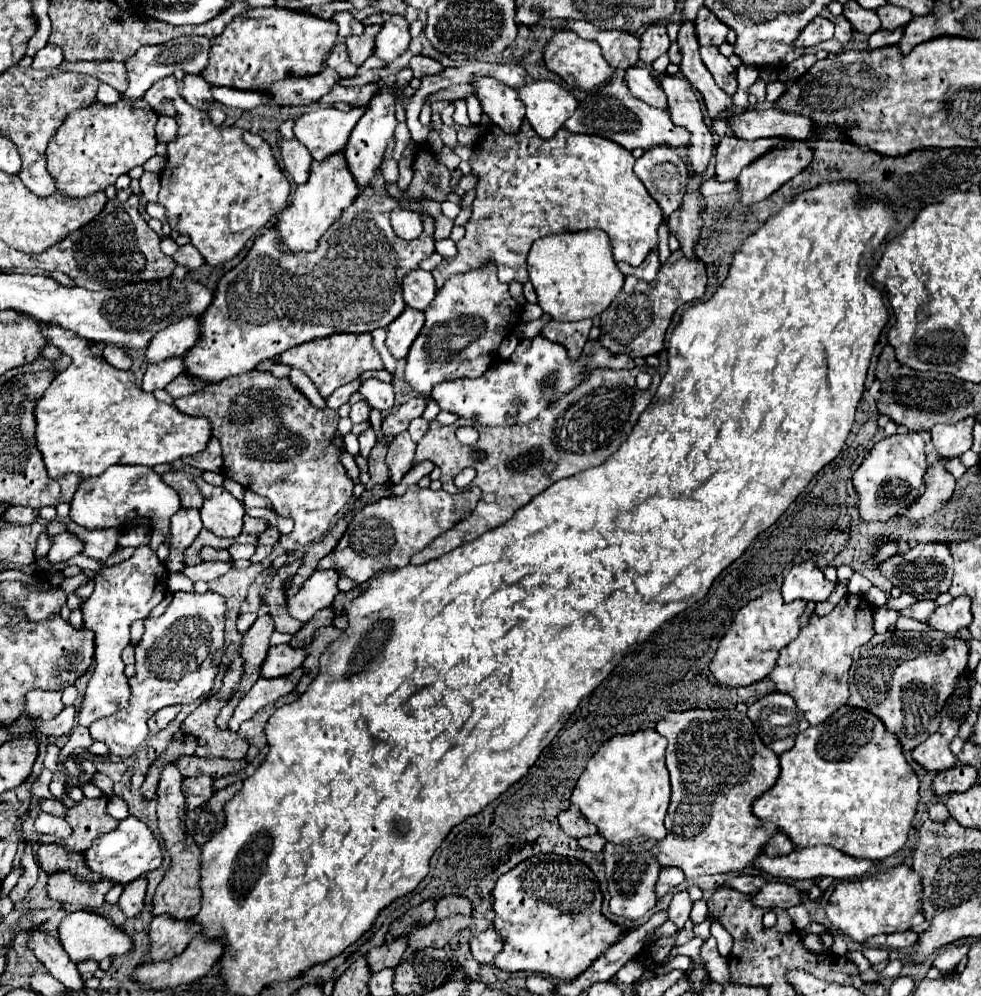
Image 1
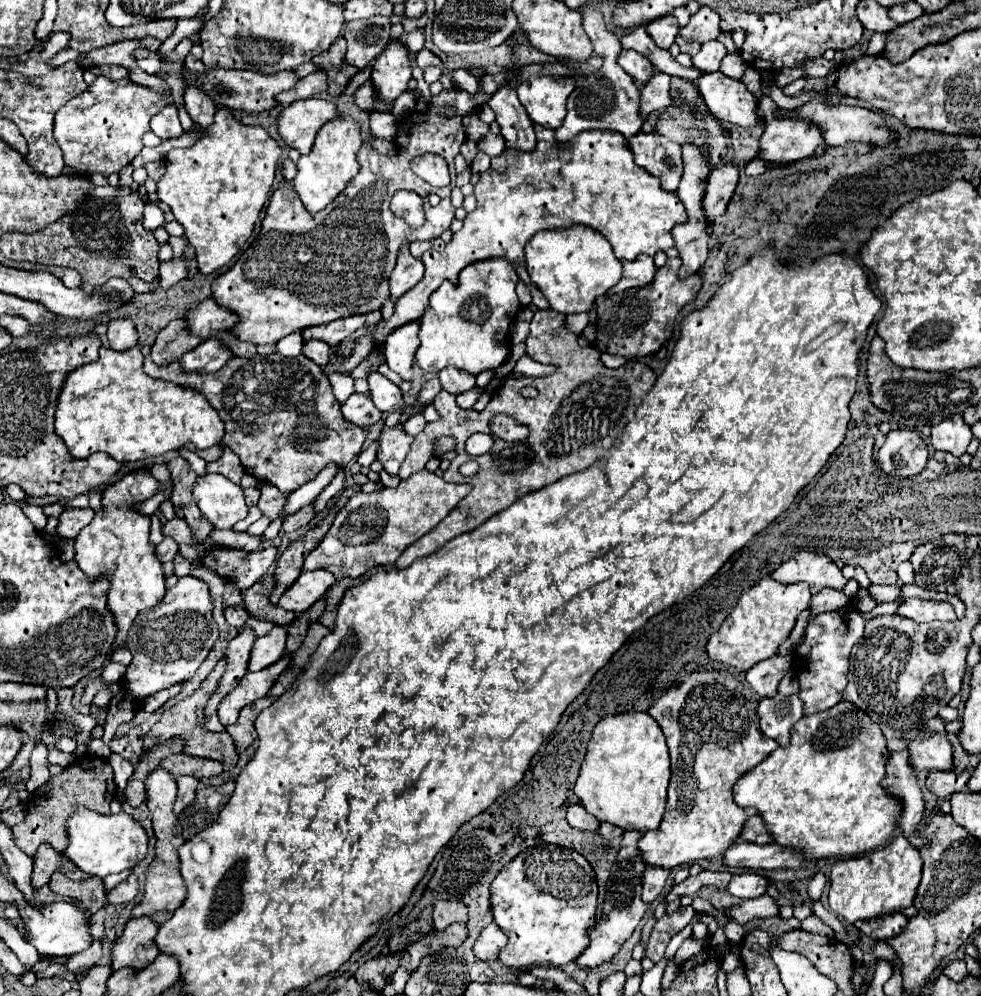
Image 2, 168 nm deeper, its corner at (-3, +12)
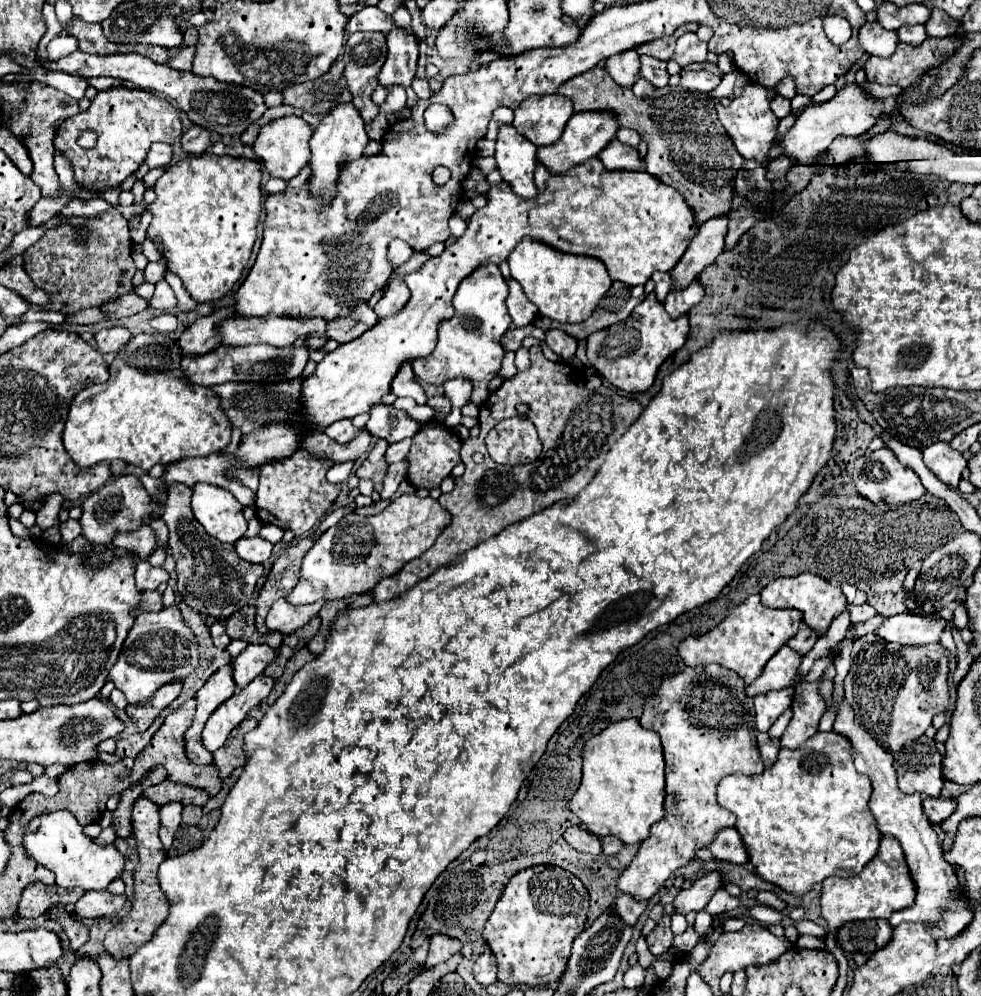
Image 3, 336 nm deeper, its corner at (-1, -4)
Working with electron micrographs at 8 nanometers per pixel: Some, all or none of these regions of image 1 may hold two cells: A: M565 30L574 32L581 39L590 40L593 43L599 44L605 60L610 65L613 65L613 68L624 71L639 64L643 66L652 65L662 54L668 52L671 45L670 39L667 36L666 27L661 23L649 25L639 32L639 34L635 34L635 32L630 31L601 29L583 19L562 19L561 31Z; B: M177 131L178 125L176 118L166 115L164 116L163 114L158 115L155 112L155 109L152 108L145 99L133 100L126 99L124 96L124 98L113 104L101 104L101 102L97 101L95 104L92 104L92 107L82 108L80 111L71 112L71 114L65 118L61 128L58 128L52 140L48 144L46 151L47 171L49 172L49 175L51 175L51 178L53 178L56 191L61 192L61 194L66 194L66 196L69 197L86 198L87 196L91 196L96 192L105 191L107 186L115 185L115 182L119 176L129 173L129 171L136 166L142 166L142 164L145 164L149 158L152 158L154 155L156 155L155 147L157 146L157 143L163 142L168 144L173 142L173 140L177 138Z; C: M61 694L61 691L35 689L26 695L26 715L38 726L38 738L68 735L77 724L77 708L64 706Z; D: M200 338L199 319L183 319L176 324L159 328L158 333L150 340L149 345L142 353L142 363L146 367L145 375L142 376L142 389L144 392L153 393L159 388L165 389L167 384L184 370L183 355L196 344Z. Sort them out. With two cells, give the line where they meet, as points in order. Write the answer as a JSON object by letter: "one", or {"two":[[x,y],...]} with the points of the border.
{"A":{"two":[[637,34],[636,36],[639,41],[637,56],[640,63]]},"B":{"two":[[158,115],[154,127],[158,142]]},"C":{"two":[[64,706],[56,715],[48,720],[34,719]]},"D":{"two":[[181,357],[168,357],[159,363],[150,363],[146,367]]}}

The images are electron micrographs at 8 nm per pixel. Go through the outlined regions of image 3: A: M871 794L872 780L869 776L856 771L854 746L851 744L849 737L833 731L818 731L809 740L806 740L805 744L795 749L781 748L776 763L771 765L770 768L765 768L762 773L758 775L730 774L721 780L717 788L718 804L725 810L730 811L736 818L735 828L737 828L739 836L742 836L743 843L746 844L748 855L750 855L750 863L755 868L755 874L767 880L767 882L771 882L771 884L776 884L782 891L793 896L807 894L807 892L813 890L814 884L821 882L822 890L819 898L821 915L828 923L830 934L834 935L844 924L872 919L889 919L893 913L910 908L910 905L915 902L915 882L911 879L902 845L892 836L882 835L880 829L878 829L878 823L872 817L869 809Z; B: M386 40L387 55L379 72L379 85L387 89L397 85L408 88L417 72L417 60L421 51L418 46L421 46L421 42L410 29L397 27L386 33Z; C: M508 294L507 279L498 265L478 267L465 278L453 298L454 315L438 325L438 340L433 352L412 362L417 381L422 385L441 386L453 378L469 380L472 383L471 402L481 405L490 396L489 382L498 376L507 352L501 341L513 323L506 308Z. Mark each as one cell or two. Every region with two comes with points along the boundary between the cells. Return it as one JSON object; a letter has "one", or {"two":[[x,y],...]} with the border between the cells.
{"A":{"two":[[882,835],[879,839],[877,852],[858,873],[850,876],[829,876],[821,882]]},"B":"one","C":"one"}

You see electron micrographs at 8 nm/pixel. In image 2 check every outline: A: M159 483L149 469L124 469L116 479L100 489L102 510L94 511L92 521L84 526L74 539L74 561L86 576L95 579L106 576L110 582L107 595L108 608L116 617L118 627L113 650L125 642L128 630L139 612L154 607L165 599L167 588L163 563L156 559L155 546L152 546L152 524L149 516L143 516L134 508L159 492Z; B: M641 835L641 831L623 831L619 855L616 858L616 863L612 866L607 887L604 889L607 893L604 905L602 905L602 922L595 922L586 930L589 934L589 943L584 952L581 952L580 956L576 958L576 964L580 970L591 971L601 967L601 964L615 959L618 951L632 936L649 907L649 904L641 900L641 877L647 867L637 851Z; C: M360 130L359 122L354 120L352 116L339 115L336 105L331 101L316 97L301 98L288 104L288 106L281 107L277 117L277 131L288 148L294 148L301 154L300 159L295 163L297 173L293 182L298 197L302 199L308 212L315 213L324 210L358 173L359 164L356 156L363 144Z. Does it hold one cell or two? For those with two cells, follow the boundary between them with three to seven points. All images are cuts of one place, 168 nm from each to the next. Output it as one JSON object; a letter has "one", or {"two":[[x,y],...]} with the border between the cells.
{"A":"one","B":"one","C":{"two":[[338,115],[329,119],[315,133],[311,149],[306,154],[301,155]]}}

